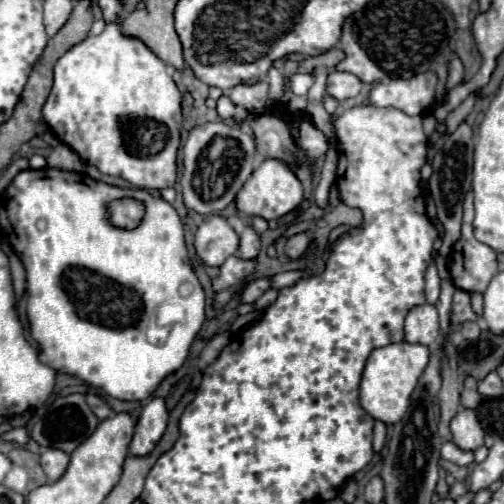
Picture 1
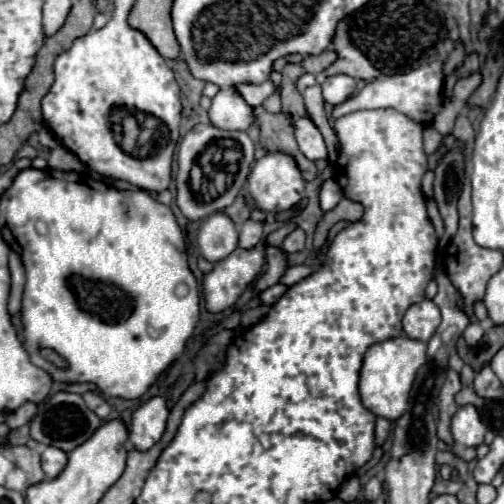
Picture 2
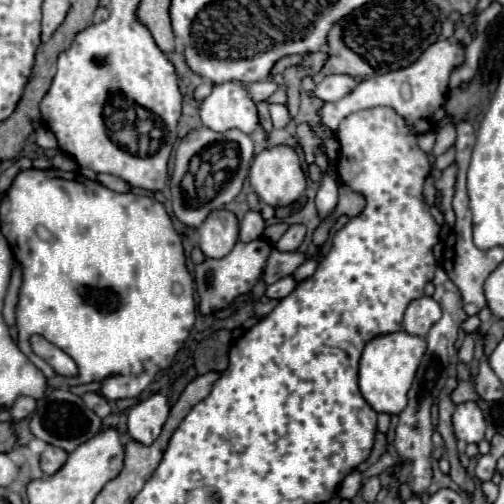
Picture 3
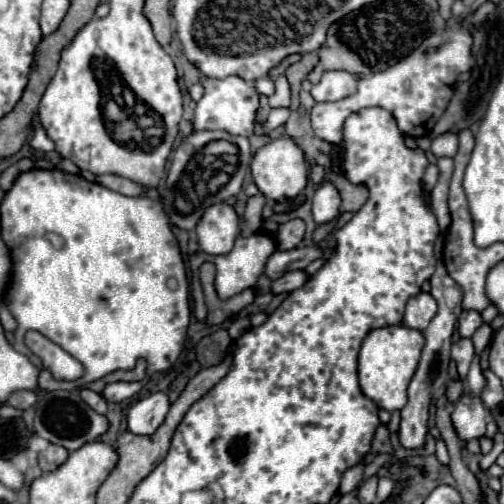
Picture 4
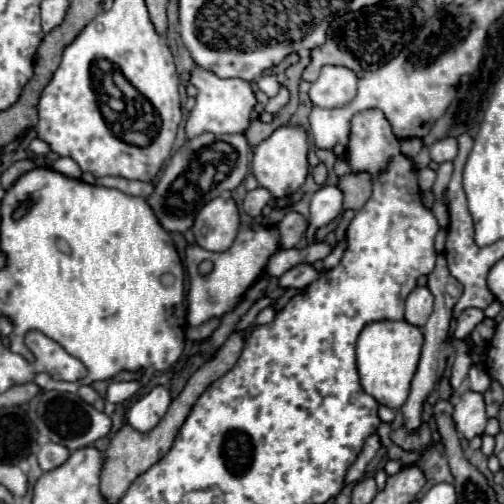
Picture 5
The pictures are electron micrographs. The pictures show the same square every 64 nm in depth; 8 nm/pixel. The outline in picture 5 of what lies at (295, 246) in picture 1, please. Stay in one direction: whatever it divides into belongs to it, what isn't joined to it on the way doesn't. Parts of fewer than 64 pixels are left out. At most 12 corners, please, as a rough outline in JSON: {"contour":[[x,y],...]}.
{"contour":[[298,212],[278,222],[280,248],[294,248],[306,230]]}

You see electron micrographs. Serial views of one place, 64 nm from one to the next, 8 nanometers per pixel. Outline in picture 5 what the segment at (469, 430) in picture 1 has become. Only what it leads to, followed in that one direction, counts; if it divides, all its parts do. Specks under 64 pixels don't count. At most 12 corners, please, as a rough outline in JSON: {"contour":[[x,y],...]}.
{"contour":[[464,392],[454,406],[456,430],[472,440],[486,428],[484,398]]}

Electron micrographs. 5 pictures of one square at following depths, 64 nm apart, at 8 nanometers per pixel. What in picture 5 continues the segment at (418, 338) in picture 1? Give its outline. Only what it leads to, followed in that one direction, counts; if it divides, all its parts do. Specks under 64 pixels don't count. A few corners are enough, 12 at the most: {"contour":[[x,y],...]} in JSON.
{"contour":[[418,286],[406,300],[406,322],[424,326],[434,296]]}

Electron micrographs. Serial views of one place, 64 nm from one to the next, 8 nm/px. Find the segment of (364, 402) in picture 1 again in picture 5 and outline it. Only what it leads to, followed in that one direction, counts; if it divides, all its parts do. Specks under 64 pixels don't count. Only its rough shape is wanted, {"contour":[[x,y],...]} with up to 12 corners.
{"contour":[[368,324],[356,344],[364,392],[392,410],[410,392],[418,326]]}

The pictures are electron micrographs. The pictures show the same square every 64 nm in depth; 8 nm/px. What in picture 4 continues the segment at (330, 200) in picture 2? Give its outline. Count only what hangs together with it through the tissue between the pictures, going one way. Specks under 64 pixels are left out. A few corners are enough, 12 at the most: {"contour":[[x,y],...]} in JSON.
{"contour":[[322,182],[312,200],[316,224],[338,216],[338,190]]}

